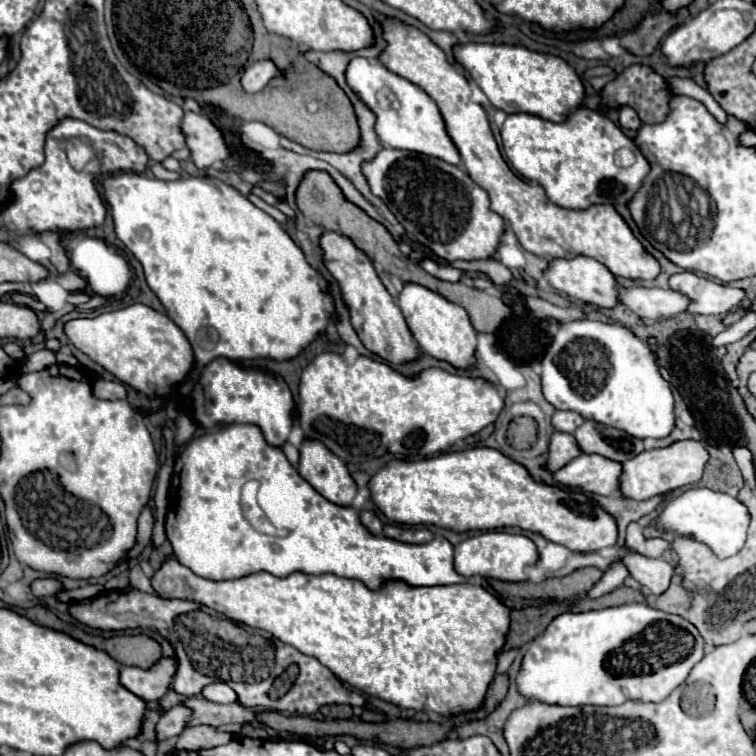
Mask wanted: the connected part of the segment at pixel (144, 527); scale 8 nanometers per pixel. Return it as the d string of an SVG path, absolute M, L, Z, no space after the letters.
M144 508L144 512L140 514L140 520L138 520L138 540L136 540L136 546L128 552L127 561L133 559L134 556L138 556L150 544L152 526L154 526L152 512L150 512L150 508Z

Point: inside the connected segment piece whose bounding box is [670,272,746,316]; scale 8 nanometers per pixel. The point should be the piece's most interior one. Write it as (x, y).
(708, 297)

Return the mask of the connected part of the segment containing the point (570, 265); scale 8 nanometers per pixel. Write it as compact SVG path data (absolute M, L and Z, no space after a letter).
M576 256L576 258L554 258L550 260L550 266L544 272L546 280L558 290L568 294L574 300L582 300L588 302L592 306L600 306L600 308L614 308L618 302L618 282L614 278L614 274L610 270L606 270L606 266L602 266L602 262L588 258L588 256Z

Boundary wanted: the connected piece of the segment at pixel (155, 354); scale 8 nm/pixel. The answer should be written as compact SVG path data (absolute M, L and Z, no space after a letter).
M132 304L124 310L106 312L96 318L80 318L64 324L70 342L104 366L120 382L132 386L148 398L162 396L180 384L194 366L194 352L184 332L166 316L150 306Z

